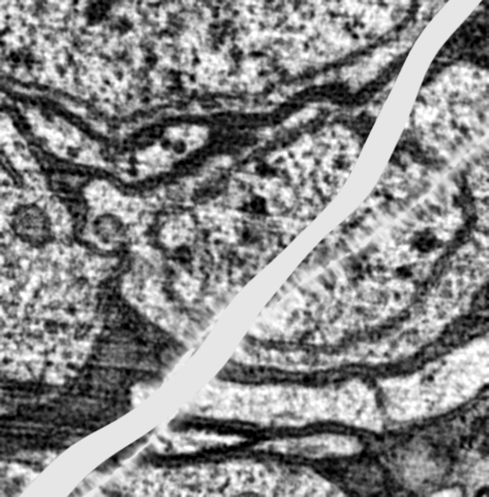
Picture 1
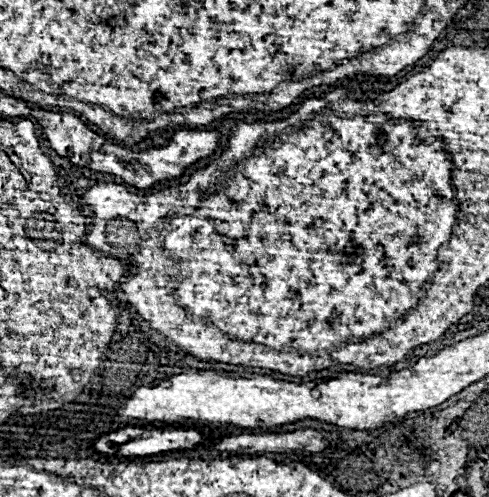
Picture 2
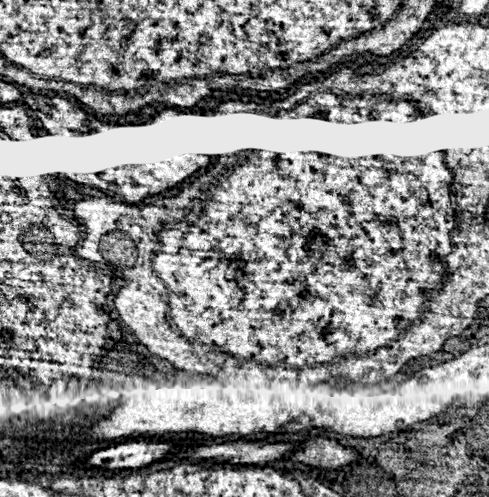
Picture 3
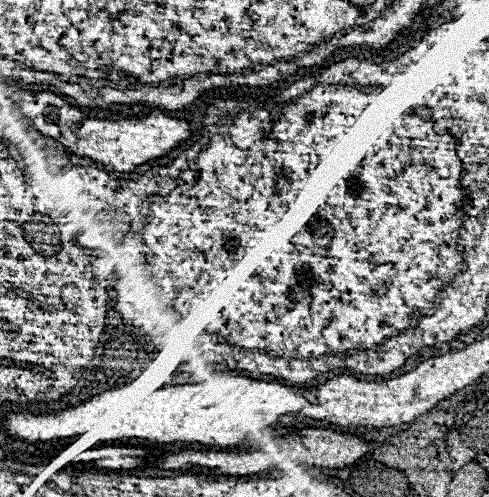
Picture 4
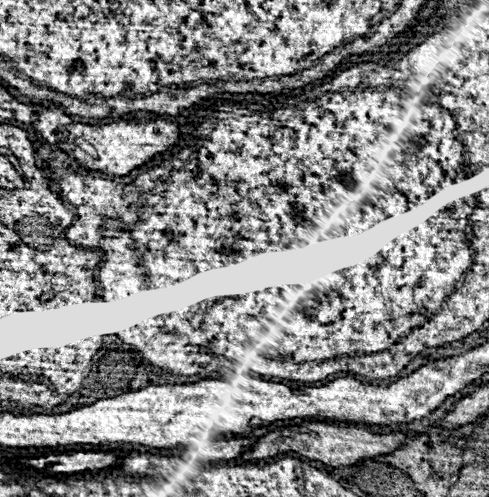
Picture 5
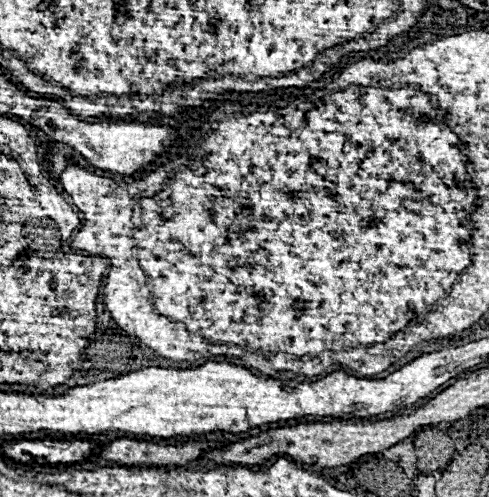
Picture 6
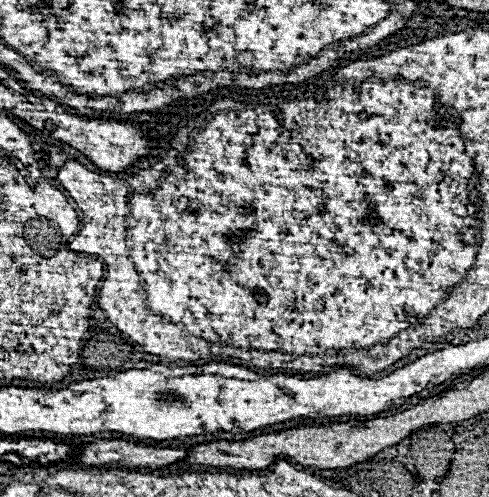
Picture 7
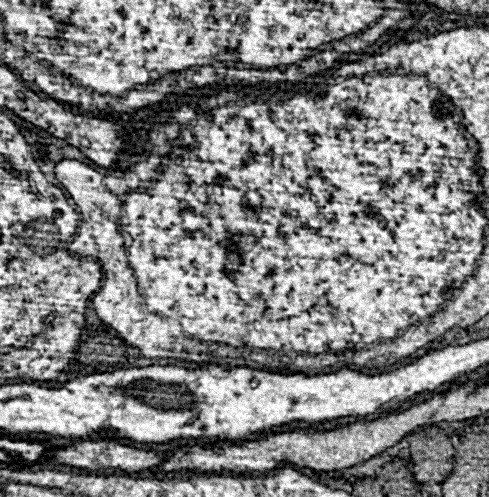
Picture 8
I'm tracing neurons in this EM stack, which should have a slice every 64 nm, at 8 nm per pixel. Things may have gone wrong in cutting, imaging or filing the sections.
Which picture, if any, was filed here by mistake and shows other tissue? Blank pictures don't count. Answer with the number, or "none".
none

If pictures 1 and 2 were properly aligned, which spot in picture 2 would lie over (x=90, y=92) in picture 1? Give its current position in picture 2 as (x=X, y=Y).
(x=108, y=101)

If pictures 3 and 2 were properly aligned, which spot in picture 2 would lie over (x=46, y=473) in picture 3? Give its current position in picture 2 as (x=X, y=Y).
(x=38, y=456)

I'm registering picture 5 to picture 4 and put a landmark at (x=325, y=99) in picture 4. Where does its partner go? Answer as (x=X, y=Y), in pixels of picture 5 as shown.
(x=332, y=111)

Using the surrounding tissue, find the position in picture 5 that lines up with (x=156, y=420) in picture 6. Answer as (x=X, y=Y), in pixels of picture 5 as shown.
(x=155, y=433)

